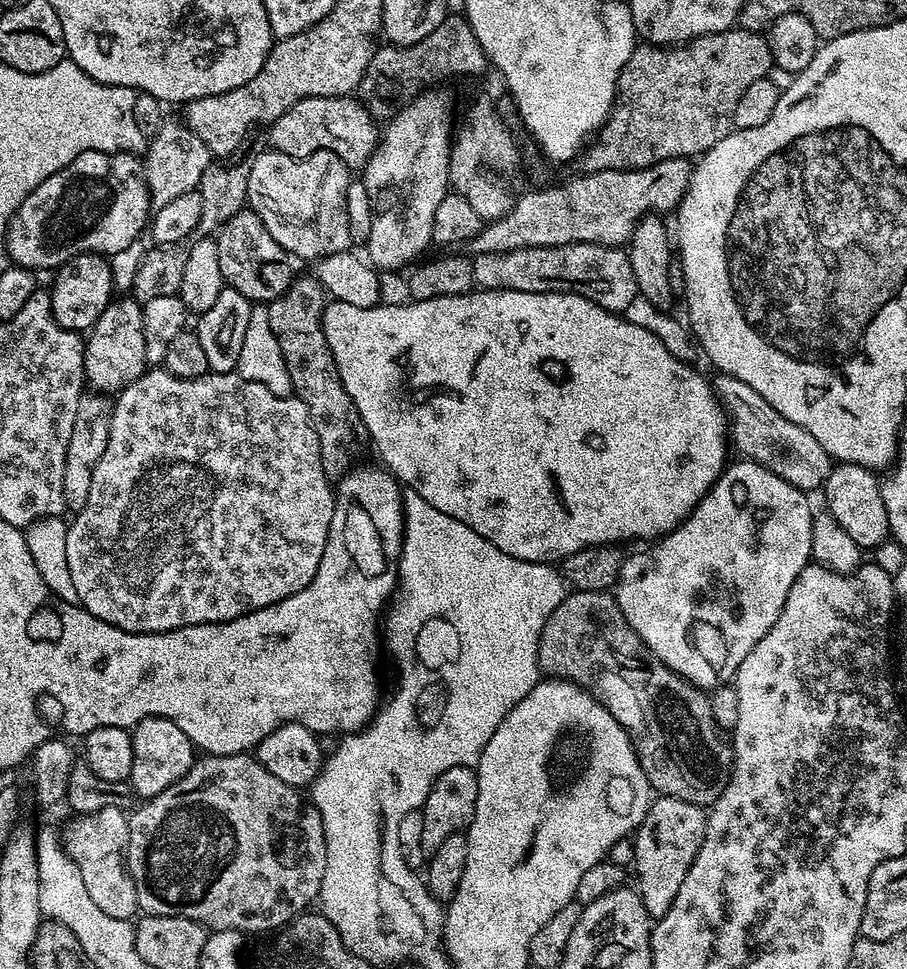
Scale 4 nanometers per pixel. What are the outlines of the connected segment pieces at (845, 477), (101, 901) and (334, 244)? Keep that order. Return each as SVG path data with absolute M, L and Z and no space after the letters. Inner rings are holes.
M837 463L826 478L822 489L823 507L832 515L834 522L838 522L838 526L842 526L842 530L846 530L850 538L854 538L854 542L861 550L876 548L890 536L888 515L876 476L877 473L873 469L863 468L857 464Z
M119 807L103 808L92 814L77 815L76 820L68 824L68 829L63 829L62 839L64 848L68 851L69 858L80 867L80 872L86 882L86 894L102 914L110 914L110 918L131 921L137 915L136 887L132 876L128 872L128 816Z
M264 150L250 165L247 203L251 211L257 214L273 212L289 220L302 239L321 244L325 253L346 252L353 247L350 222L346 218L350 170L333 152L315 152L295 160L285 152Z

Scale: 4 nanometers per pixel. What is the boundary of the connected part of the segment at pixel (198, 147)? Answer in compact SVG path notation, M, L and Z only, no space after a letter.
M165 119L158 134L151 137L146 144L146 155L142 163L153 209L166 206L166 202L171 202L181 194L197 191L199 179L214 160L206 142L202 142L202 138L198 138L198 134L194 134L194 130L190 130L187 124L176 120Z

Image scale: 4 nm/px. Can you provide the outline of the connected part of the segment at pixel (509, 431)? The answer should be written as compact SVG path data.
M490 288L490 289L487 289L487 290L473 290L473 291L470 291L470 292L467 292L467 293L466 293L466 294L462 294L462 295L461 295L461 296L435 296L435 297L434 297L434 298L430 298L430 299L429 299L429 300L412 300L412 301L411 301L411 302L407 302L407 303L408 303L408 304L387 304L387 302L381 302L381 303L379 303L379 304L376 304L376 305L375 305L375 306L373 306L373 307L372 307L372 308L359 308L359 307L358 307L358 306L350 306L350 302L342 302L342 301L341 301L341 300L333 300L333 299L329 299L329 300L328 300L328 301L327 301L327 303L325 303L325 306L324 306L324 333L325 333L325 334L326 334L326 342L327 342L327 343L328 343L328 345L329 345L329 346L330 346L330 350L331 350L331 351L332 351L332 353L333 353L333 354L334 354L334 362L335 362L335 363L336 363L336 365L337 365L337 366L338 366L338 370L339 370L339 371L340 371L340 377L341 377L341 378L342 378L342 382L343 382L343 383L344 383L344 385L345 385L345 386L346 386L346 394L350 394L350 398L351 398L351 399L352 399L352 406L353 406L353 409L354 409L354 411L355 411L355 413L356 413L356 415L357 415L357 417L358 417L358 420L359 420L359 423L360 423L360 424L361 424L361 425L362 425L362 428L363 428L363 431L364 431L364 428L365 428L365 430L366 430L366 431L368 431L368 436L369 436L369 438L370 438L370 439L372 439L372 444L373 444L373 446L374 446L374 447L376 447L376 452L377 452L377 454L378 454L378 455L380 455L380 460L381 460L381 461L380 461L380 460L379 460L379 463L380 463L380 464L381 464L381 465L383 465L383 467L384 467L384 468L385 468L385 469L387 469L387 471L389 471L389 472L391 472L391 473L392 473L392 475L393 475L393 476L395 476L395 477L396 477L396 479L397 479L397 481L399 481L399 483L400 483L400 484L401 484L401 485L404 485L404 486L407 486L407 487L410 487L410 488L413 488L413 489L414 489L414 490L415 490L415 492L417 492L417 493L418 493L418 494L422 494L422 498L426 498L426 502L430 502L430 506L434 506L434 510L442 510L442 514L450 514L450 518L458 518L458 522L462 522L462 523L463 523L463 524L465 524L465 525L466 525L466 526L470 526L470 530L474 530L474 531L475 531L475 532L477 532L477 533L478 533L478 534L482 534L482 538L486 538L486 542L490 542L490 543L491 543L491 544L493 544L493 545L494 545L494 546L498 546L498 550L502 550L502 554L510 554L510 558L522 558L522 559L523 559L523 560L525 560L525 561L526 561L526 562L538 562L538 563L539 563L539 564L552 564L552 563L553 563L553 562L563 562L563 561L564 561L564 559L566 559L566 557L568 557L568 556L569 556L569 555L570 555L570 554L574 554L574 553L575 553L575 552L577 552L577 551L578 551L578 550L582 550L582 549L583 549L583 548L599 548L599 547L601 547L601 546L612 546L612 545L615 545L615 544L616 544L616 543L617 543L617 542L620 542L620 541L616 541L616 540L632 540L632 539L636 539L636 540L648 540L648 541L644 541L644 542L652 542L652 541L655 541L655 540L656 540L656 539L657 539L657 538L659 538L659 537L662 537L662 536L666 536L666 535L668 535L668 533L669 533L669 532L672 532L672 531L673 531L673 530L674 530L674 529L675 529L675 528L676 528L676 527L677 527L677 526L678 526L678 525L680 525L680 524L681 524L681 523L682 523L682 522L683 522L683 520L685 520L685 519L686 519L686 517L687 517L687 516L688 516L688 515L689 515L689 514L690 514L690 513L692 513L692 511L694 511L694 510L695 510L695 508L696 508L696 507L697 507L697 506L698 506L698 502L699 502L699 501L700 501L700 500L701 500L701 499L702 499L702 498L703 498L703 497L704 497L704 495L705 495L705 494L706 494L706 493L707 493L707 492L709 492L709 491L710 491L710 489L712 489L712 485L713 485L713 484L715 484L715 482L716 482L716 480L717 480L717 478L719 478L719 476L721 476L721 475L722 475L722 473L723 473L723 472L724 472L724 469L725 469L725 467L726 467L726 465L727 465L727 464L728 464L728 463L729 463L729 460L730 460L730 457L728 457L728 452L729 452L729 453L730 453L730 440L729 440L729 435L728 435L728 425L727 425L727 423L726 423L726 417L725 417L725 415L724 415L724 410L723 410L723 408L721 408L721 407L720 407L720 402L719 402L719 400L717 400L717 398L716 398L716 393L715 393L715 392L713 392L713 391L712 391L712 385L711 385L711 383L709 383L709 381L708 381L708 380L707 380L707 379L706 379L706 380L705 380L705 381L704 381L704 380L703 380L703 378L702 378L702 377L700 377L700 376L699 376L699 374L698 374L698 373L696 373L696 372L695 372L695 370L694 370L694 369L692 369L692 368L691 368L691 366L690 366L690 365L688 365L688 364L683 364L683 362L682 362L682 361L680 361L680 360L683 360L683 359L681 359L681 357L680 357L680 356L679 356L679 355L677 355L677 353L675 353L675 352L671 352L671 351L670 351L670 350L666 350L666 346L665 346L665 345L664 345L664 343L662 343L662 341L660 341L660 339L659 339L659 338L657 338L657 337L656 337L656 336L655 336L655 335L654 335L654 334L650 334L650 330L646 330L646 329L645 329L645 328L643 328L643 327L642 327L642 326L638 326L638 325L637 325L637 324L632 324L632 323L630 323L630 322L629 322L629 321L628 321L628 320L625 320L625 319L624 319L624 317L623 317L623 315L620 315L620 314L617 314L617 313L614 313L614 312L608 312L608 311L607 311L607 310L605 310L605 308L603 308L603 307L602 307L602 306L598 306L598 305L597 305L597 304L595 304L595 303L594 303L594 302L590 302L590 298L586 298L586 297L585 297L585 296L579 296L579 294L578 294L578 293L577 293L577 292L519 292L519 291L518 291L518 290L506 290L506 289L505 289L505 288Z

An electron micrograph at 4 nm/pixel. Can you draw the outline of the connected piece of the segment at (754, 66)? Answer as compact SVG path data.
M739 26L733 27L726 32L715 32L709 36L698 36L694 40L689 40L686 46L637 46L632 51L632 56L626 62L626 66L620 72L620 77L616 82L616 97L612 103L612 110L608 113L607 120L600 127L594 139L587 145L583 153L584 168L589 172L601 172L602 170L614 170L616 172L631 172L638 168L649 168L651 164L657 164L663 160L672 158L696 158L705 152L709 152L723 136L727 136L733 131L732 115L734 106L738 106L738 98L742 98L742 93L754 82L765 79L769 75L770 61L772 55L768 50L765 37L759 32L748 32Z

